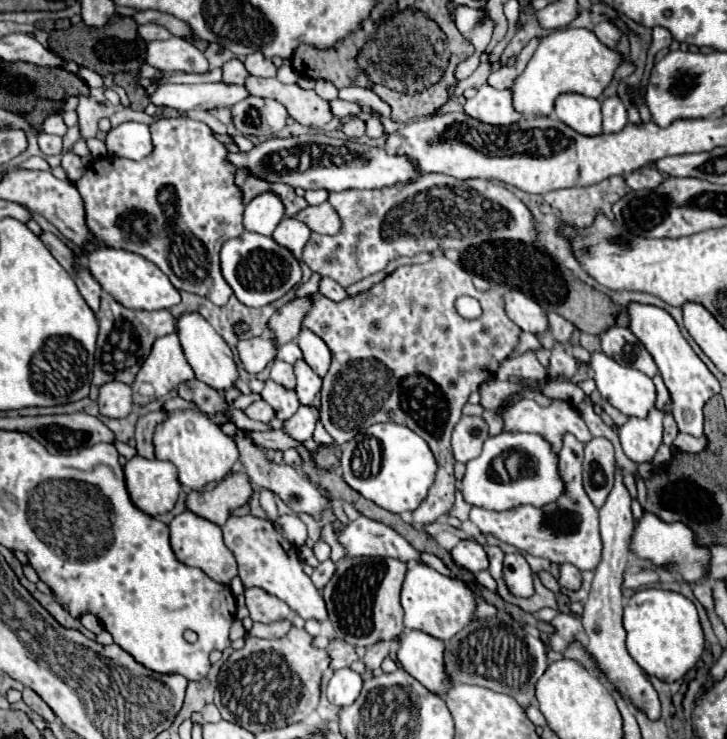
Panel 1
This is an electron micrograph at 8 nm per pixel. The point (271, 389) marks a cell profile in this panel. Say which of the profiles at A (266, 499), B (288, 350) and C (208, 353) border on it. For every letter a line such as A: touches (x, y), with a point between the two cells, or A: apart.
A: apart
B: apart
C: apart

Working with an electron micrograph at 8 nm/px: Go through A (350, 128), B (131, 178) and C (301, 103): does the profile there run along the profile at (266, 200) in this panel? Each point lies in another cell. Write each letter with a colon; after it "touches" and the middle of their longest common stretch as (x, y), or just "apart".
A: apart
B: touches (242, 218)
C: apart

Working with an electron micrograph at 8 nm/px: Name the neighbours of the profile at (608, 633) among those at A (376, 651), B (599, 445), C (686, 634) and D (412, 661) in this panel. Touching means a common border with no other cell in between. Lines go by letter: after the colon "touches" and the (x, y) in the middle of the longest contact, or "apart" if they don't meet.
A: apart
B: touches (611, 488)
C: touches (625, 642)
D: apart

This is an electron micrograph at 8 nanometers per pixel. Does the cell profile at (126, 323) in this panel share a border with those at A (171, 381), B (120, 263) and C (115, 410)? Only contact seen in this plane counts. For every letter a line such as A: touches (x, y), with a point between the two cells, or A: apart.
A: touches (148, 354)
B: touches (132, 308)
C: touches (115, 380)

